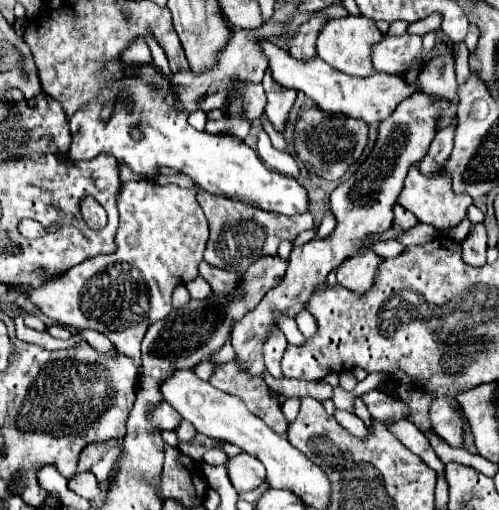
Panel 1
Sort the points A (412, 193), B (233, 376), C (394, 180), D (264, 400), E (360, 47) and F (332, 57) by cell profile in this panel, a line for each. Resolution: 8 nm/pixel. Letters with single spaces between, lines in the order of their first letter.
A
B D
C
E F

